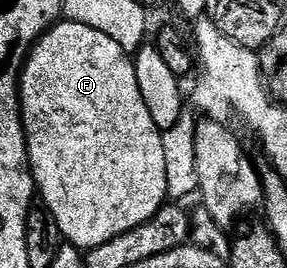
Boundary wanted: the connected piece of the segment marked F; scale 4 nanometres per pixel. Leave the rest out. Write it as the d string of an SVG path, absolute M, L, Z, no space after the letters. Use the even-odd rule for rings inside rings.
M60 21L47 30L32 47L31 54L23 64L19 77L19 110L23 112L23 132L27 138L27 156L31 162L31 175L35 178L35 190L38 198L43 199L45 205L49 205L49 213L53 213L57 220L57 229L70 246L90 249L105 245L105 241L113 241L113 237L121 237L121 233L129 233L129 229L137 229L137 225L148 223L168 202L163 132L149 114L145 97L141 97L134 58L125 49L121 49L121 45L113 41L113 37L105 37L101 29L89 29L89 25Z

